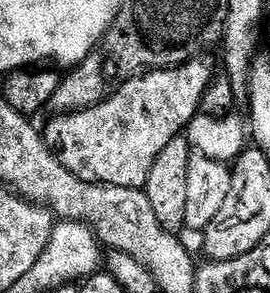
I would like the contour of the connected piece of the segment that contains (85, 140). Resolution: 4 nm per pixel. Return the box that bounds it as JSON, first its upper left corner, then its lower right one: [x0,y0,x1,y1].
[48,60,211,190]

